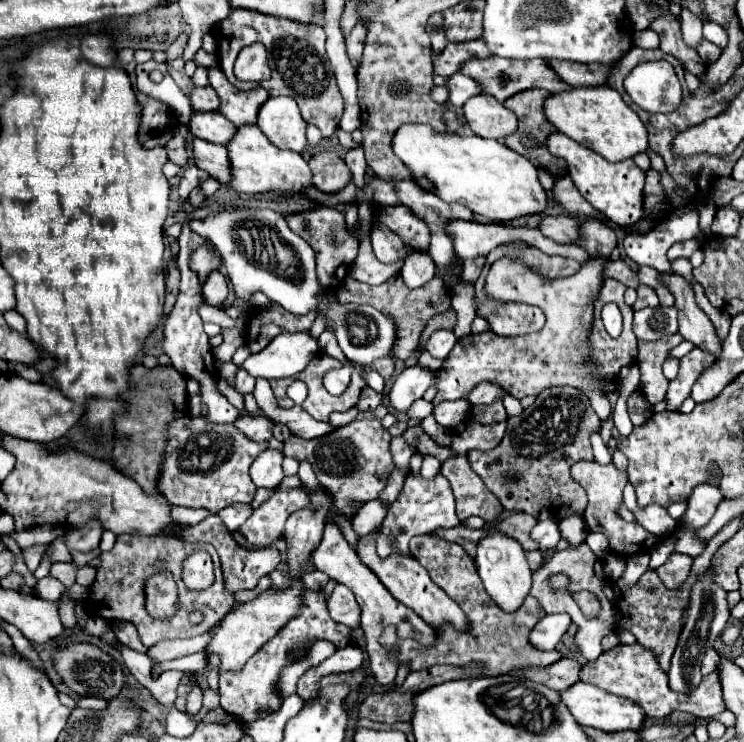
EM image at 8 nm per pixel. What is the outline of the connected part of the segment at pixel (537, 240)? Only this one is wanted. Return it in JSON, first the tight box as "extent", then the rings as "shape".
{"extent":[444,220,588,262],"shape":[[[448,220],[444,224],[444,232],[452,238],[452,244],[454,244],[454,252],[458,258],[470,258],[470,260],[476,260],[480,256],[488,256],[496,246],[500,246],[500,242],[510,242],[514,238],[520,238],[520,240],[528,240],[530,244],[534,244],[538,250],[542,250],[544,254],[558,254],[558,256],[566,256],[566,258],[576,258],[578,262],[584,262],[588,258],[588,254],[576,246],[576,244],[558,244],[558,242],[552,242],[550,238],[542,236],[540,230],[530,230],[530,228],[510,228],[506,224],[480,224],[480,222],[474,222],[474,220]]]}

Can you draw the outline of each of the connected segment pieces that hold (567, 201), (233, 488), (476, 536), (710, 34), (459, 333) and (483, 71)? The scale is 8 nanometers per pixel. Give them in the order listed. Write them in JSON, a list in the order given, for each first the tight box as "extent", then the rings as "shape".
[{"extent":[552,176,598,216],"shape":[[[570,176],[556,178],[554,188],[552,188],[552,194],[554,194],[556,204],[560,204],[568,214],[580,214],[580,216],[584,216],[584,214],[586,216],[598,214],[598,210],[580,196],[580,192],[572,184],[572,178]]]},{"extent":[160,418,266,514],"shape":[[[180,418],[170,424],[166,462],[160,472],[160,488],[168,502],[186,508],[206,508],[212,514],[230,506],[232,502],[250,504],[256,486],[248,474],[254,458],[266,450],[266,442],[252,442],[240,434],[232,424],[214,426],[198,418]]]},{"extent":[432,524,490,556],"shape":[[[458,524],[458,526],[454,526],[454,528],[434,530],[432,536],[440,536],[440,538],[444,538],[444,540],[452,540],[452,542],[460,544],[470,556],[474,556],[478,540],[480,540],[482,536],[486,536],[488,532],[490,532],[490,530],[470,530],[470,528],[462,526],[462,524]]]},{"extent":[704,22,728,48],"shape":[[[704,22],[704,38],[710,40],[712,44],[716,44],[718,48],[726,48],[726,44],[728,44],[726,30],[716,22]]]},{"extent":[452,282,476,339],"shape":[[[460,282],[452,290],[452,308],[456,310],[458,322],[453,330],[455,336],[460,339],[471,333],[471,324],[476,317],[476,306],[474,306],[474,288],[472,284]]]},{"extent":[460,56,570,102],"shape":[[[488,56],[488,58],[470,58],[468,62],[464,62],[464,66],[460,68],[462,74],[470,76],[472,80],[476,80],[482,88],[484,94],[490,94],[494,96],[498,102],[504,102],[506,98],[522,92],[522,90],[528,90],[528,88],[544,88],[548,90],[550,94],[554,92],[562,92],[562,90],[568,90],[570,86],[566,82],[562,82],[556,72],[540,58],[534,58],[534,60],[528,60],[528,62],[516,62],[512,58],[500,58],[500,56]]]}]

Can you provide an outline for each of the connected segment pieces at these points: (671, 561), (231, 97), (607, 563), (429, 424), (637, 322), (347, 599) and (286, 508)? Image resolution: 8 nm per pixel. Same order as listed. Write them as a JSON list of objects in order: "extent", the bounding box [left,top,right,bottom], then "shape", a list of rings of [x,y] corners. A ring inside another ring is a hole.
[{"extent":[656,552,692,590],"shape":[[[674,552],[656,572],[666,588],[676,590],[686,582],[686,578],[690,574],[690,566],[692,566],[692,556]]]},{"extent":[208,66,268,126],"shape":[[[218,66],[210,68],[208,76],[210,76],[210,86],[216,90],[220,98],[218,112],[224,114],[236,126],[254,124],[258,108],[266,102],[268,92],[262,86],[256,86],[246,92],[238,90],[228,82],[228,78],[224,78],[224,72]]]},{"extent":[602,554,626,580],"shape":[[[608,554],[602,562],[604,562],[604,572],[606,572],[606,576],[612,578],[612,580],[618,580],[618,578],[622,576],[624,568],[626,568],[626,562],[624,562],[622,558],[618,558],[616,554]]]},{"extent":[420,416,450,446],"shape":[[[428,416],[428,418],[424,418],[420,424],[422,424],[424,432],[426,432],[436,444],[440,444],[440,446],[448,446],[448,444],[450,444],[450,436],[448,436],[446,430],[436,422],[436,418]]]},{"extent":[634,308,678,342],"shape":[[[644,308],[634,312],[634,334],[638,340],[654,342],[678,332],[676,308]]]},{"extent":[328,584,360,628],"shape":[[[338,584],[336,592],[328,598],[328,612],[334,622],[346,624],[348,628],[356,628],[360,624],[360,606],[354,594],[342,584]]]},{"extent":[238,490,310,546],"shape":[[[274,490],[274,494],[238,528],[238,532],[252,546],[270,546],[282,538],[286,518],[306,506],[310,506],[310,498],[302,490]]]}]

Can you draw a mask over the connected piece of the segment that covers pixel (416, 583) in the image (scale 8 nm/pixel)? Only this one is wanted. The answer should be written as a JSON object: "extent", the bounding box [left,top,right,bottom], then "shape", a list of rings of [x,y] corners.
{"extent":[356,530,468,630],"shape":[[[374,530],[366,536],[360,536],[358,538],[358,544],[356,544],[356,554],[358,558],[368,566],[372,568],[372,572],[380,578],[380,582],[390,590],[390,594],[406,604],[408,608],[412,608],[424,622],[428,622],[430,626],[442,626],[444,622],[452,622],[458,630],[466,630],[468,628],[468,620],[464,616],[464,612],[460,610],[460,606],[456,602],[452,602],[452,598],[448,598],[448,594],[436,586],[428,574],[428,570],[424,570],[424,566],[420,566],[420,562],[416,562],[414,556],[410,554],[402,554],[400,550],[394,548],[394,552],[386,558],[380,558],[378,552],[376,552],[376,540],[380,536],[380,530]]]}

